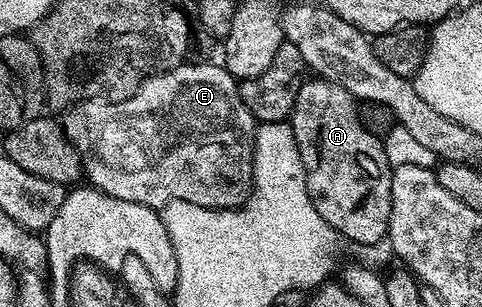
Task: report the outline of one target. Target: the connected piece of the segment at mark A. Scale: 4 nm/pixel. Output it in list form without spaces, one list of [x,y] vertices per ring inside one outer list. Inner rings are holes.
[[[305,79],[298,90],[290,123],[302,158],[308,193],[318,214],[322,214],[325,222],[335,228],[343,239],[345,236],[346,239],[360,244],[359,246],[381,243],[387,237],[390,222],[393,166],[387,161],[383,139],[365,130],[360,120],[358,100],[333,81]]]

